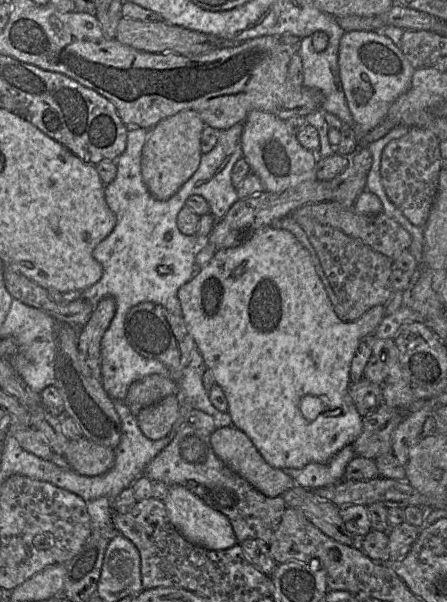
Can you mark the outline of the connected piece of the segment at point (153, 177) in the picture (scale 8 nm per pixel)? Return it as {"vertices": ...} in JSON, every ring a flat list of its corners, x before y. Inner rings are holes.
{"vertices":[[185,110,161,120,149,130,142,149,141,175,155,199,170,199,197,170,202,156,200,139,205,126,196,111]]}

